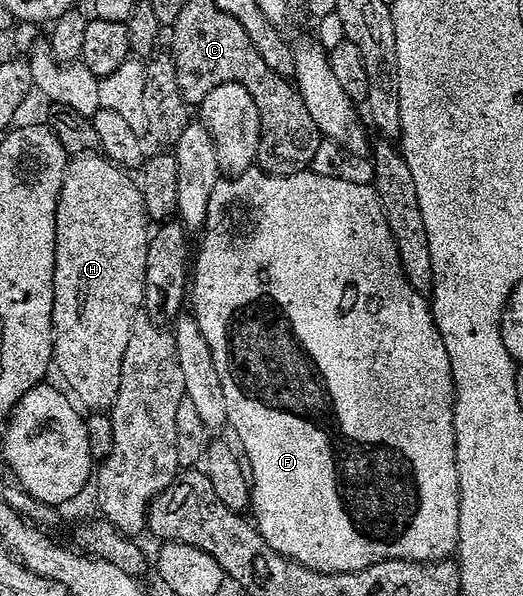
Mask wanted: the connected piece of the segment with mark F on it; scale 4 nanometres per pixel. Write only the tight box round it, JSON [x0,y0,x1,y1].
[188,166,458,572]

